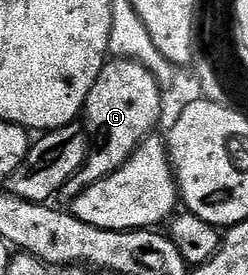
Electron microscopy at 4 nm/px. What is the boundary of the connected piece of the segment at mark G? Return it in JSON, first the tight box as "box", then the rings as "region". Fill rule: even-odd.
{"box":[59,59,166,201],"region":[[[109,59],[94,86],[90,86],[90,94],[86,94],[84,103],[82,123],[90,137],[88,162],[73,174],[70,182],[66,182],[59,199],[74,201],[78,194],[94,186],[94,182],[117,172],[134,154],[137,146],[157,131],[156,123],[160,120],[163,108],[166,108],[166,100],[160,84],[154,74],[146,70],[146,66],[133,60]]]}

